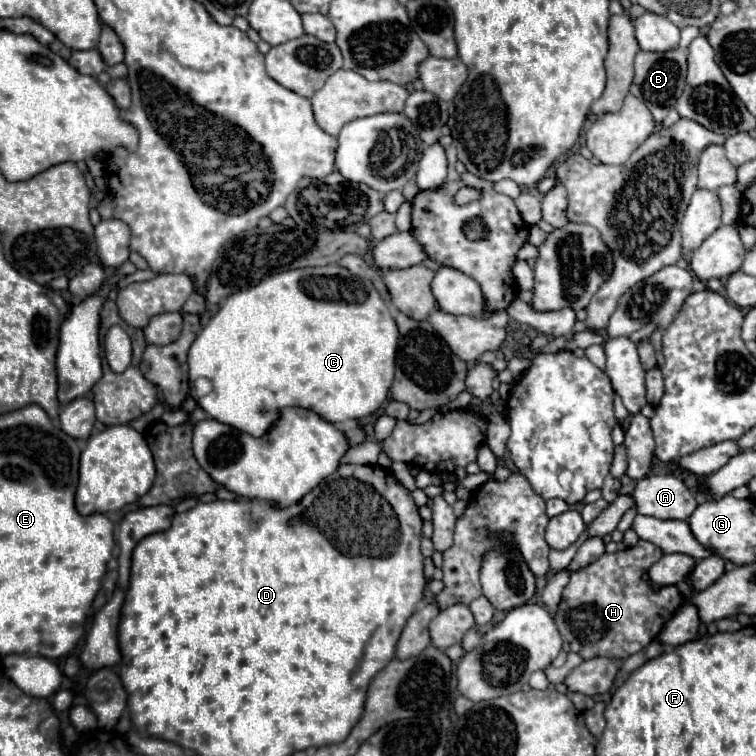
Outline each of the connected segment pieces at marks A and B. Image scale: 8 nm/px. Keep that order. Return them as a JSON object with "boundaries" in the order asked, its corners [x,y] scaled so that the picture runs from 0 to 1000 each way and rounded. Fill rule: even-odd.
{"boundaries":[[[[860,627],[849,632],[841,640],[836,659],[844,680],[873,688],[907,688],[923,669],[907,640],[889,627]]],[[[889,63],[881,69],[844,69],[841,79],[839,79],[839,114],[833,116],[833,122],[847,130],[857,146],[862,148],[865,159],[873,164],[886,143],[894,138],[894,130],[902,124],[902,116],[907,111],[907,66],[902,63]]]]}

